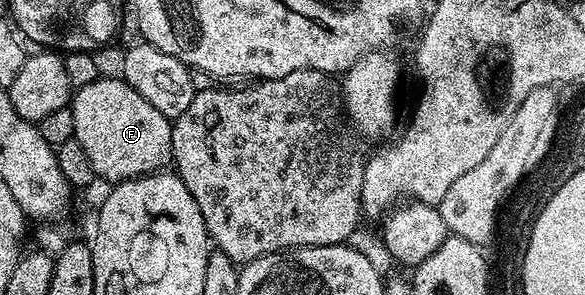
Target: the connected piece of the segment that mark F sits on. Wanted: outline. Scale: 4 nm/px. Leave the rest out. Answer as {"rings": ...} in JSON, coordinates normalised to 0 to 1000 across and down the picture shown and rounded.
{"rings":[[[169,264],[130,302],[121,325],[128,386],[125,471],[142,495],[161,600],[173,607],[174,597],[185,617],[229,610],[234,597],[280,573],[296,525],[291,397],[272,386],[272,373],[265,373],[265,359],[258,359],[258,346],[212,264],[198,268]]]}

